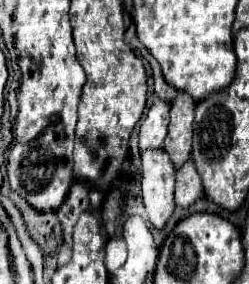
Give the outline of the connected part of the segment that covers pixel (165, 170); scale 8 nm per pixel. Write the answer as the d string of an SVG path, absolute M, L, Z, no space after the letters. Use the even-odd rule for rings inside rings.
M164 150L142 152L142 198L148 220L162 230L174 214L174 174L176 168Z

